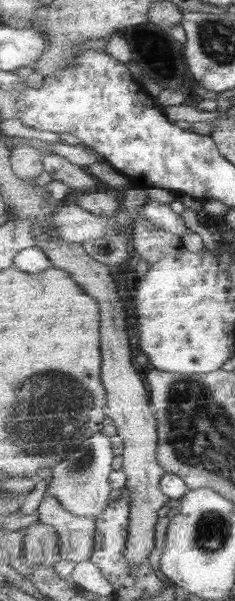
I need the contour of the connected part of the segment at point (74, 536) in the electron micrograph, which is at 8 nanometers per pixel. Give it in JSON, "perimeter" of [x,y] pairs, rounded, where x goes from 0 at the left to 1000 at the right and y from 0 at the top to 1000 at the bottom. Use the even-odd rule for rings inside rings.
{"perimeter":[[[213,809],[157,852],[166,867],[247,880],[264,902],[260,922],[272,930],[323,933],[332,938],[387,932],[413,907],[409,864],[302,854],[260,837],[260,830],[217,820]]]}

